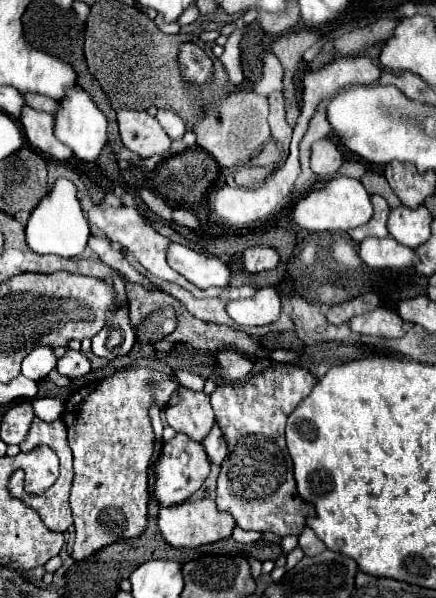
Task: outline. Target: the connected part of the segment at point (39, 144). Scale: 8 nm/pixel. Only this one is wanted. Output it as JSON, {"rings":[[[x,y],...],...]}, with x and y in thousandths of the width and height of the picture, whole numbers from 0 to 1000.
{"rings":[[[57,172],[53,182],[48,182],[48,209],[57,216],[62,236],[80,249],[89,249],[108,259],[122,259],[126,266],[140,266],[140,269],[163,263],[163,249],[126,229],[122,196],[112,189],[85,186],[85,182],[76,182]]]}

